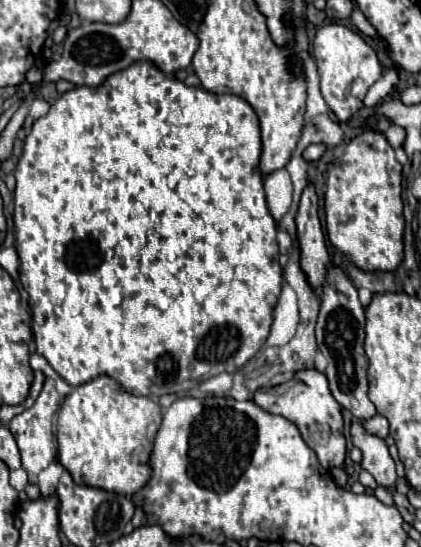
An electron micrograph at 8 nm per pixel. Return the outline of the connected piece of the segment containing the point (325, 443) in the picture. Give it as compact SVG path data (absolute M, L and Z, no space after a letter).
M307 370L301 376L301 382L291 380L275 388L263 388L253 396L253 402L263 410L285 416L289 422L293 422L299 428L303 440L309 444L309 448L315 450L321 466L325 468L343 466L347 454L345 436L343 436L343 416L341 416L341 406L337 404L337 400L329 390L329 382L325 374L317 370Z

